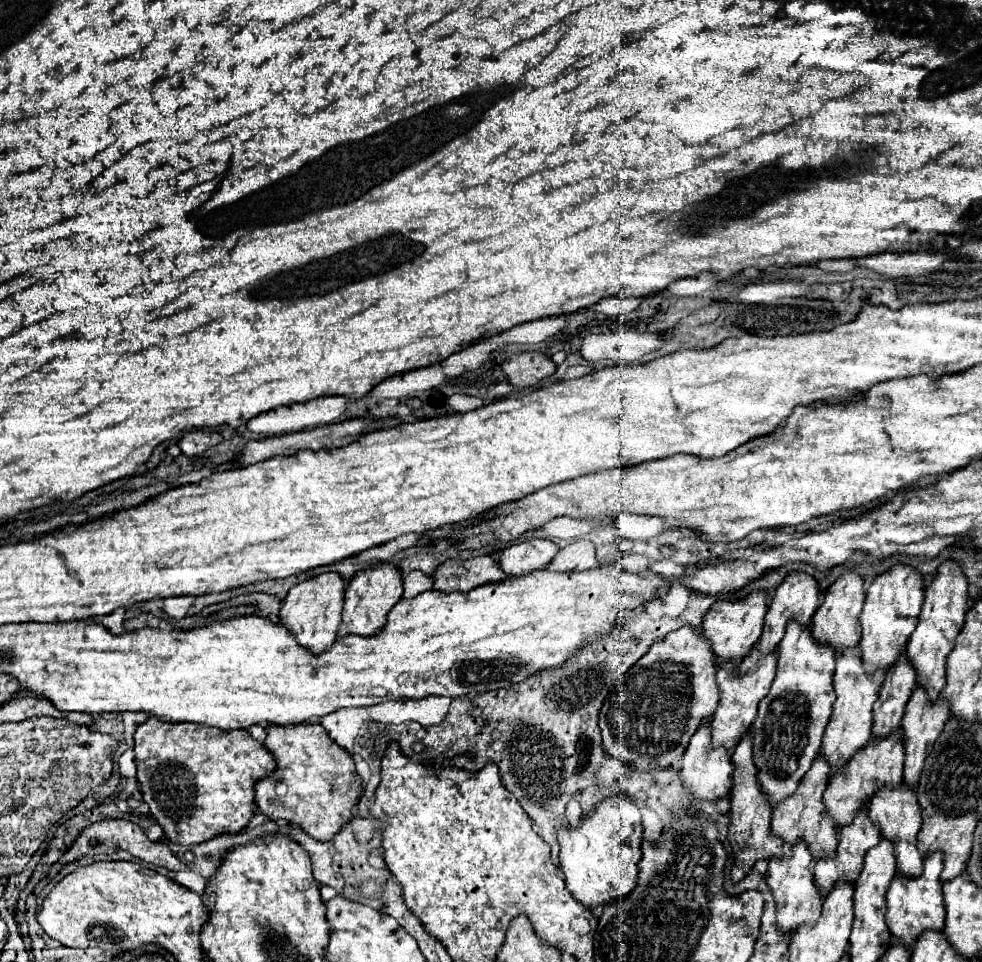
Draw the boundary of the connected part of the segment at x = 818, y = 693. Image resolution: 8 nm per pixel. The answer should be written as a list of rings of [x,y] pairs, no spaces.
[[[797,622],[787,626],[777,652],[777,674],[769,694],[759,704],[759,714],[751,730],[757,782],[773,808],[797,790],[801,778],[819,754],[821,736],[831,716],[831,678],[835,670],[835,650],[817,644],[811,630],[801,628]]]

